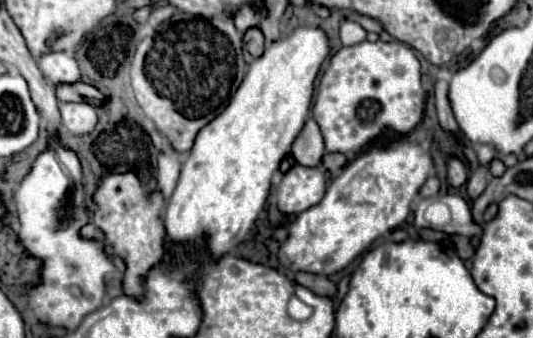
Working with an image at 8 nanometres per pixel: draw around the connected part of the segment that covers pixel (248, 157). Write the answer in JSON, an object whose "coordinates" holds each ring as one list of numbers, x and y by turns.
{"coordinates":[[300,25,288,37,276,39,270,45,266,45,264,53,248,65,248,73,240,83,238,91,234,93,232,101,216,119,202,127,180,171,178,187,170,197,164,213,166,233,172,243,184,243,184,251,188,253,190,243,206,235,210,251,214,255,224,255,232,253,234,247,244,239,244,235,252,229,258,213,266,203,272,173,280,167,280,161,288,155,290,145,294,143,294,139,306,123,306,115,310,111,314,93,312,83,328,53,330,43,326,31,320,27]]}

